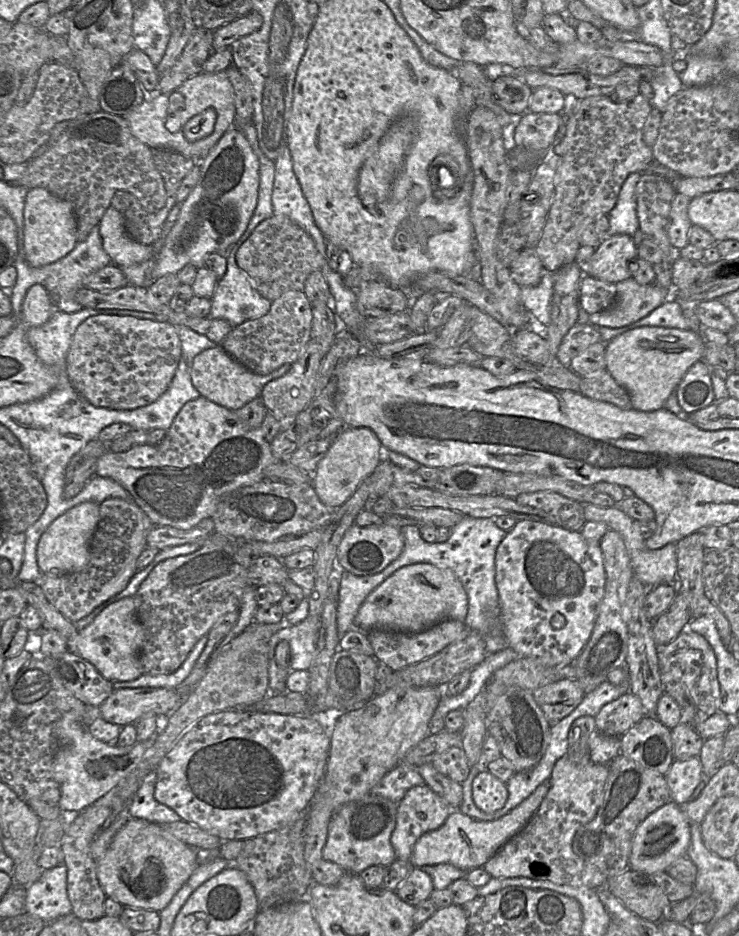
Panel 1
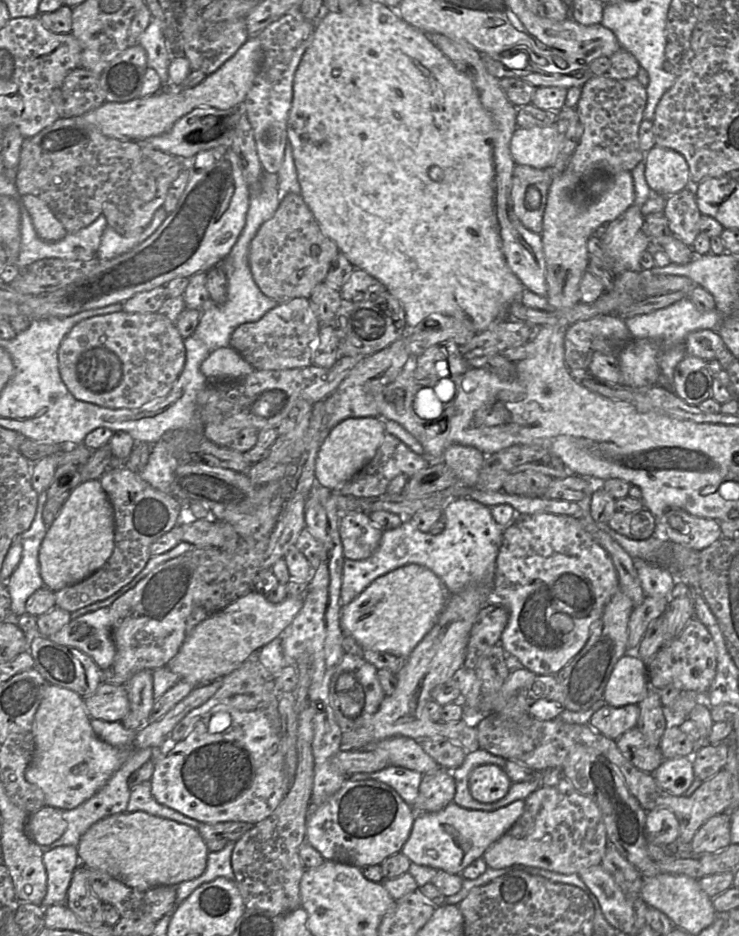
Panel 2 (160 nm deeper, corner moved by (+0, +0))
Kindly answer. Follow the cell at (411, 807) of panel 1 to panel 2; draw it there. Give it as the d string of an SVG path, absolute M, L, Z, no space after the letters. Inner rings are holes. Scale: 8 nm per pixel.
M438 768L422 776L413 809L416 813L437 812L453 801L455 780L452 771Z

